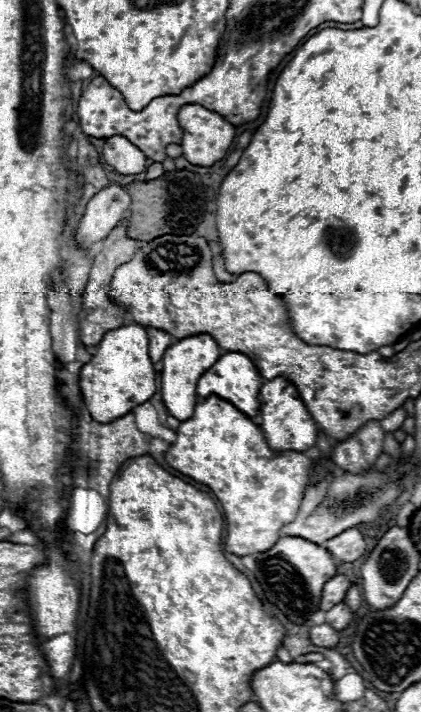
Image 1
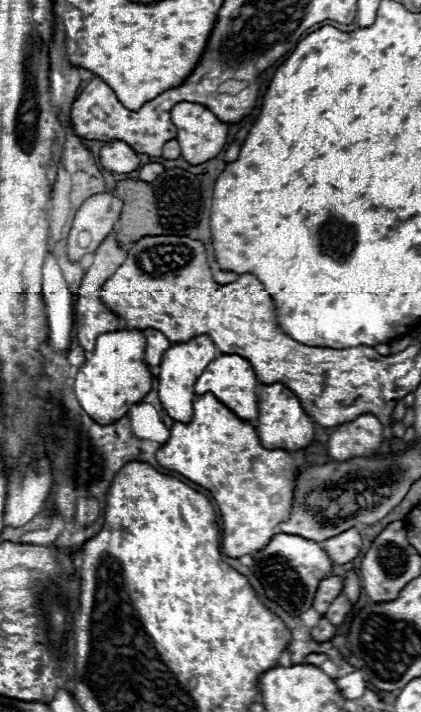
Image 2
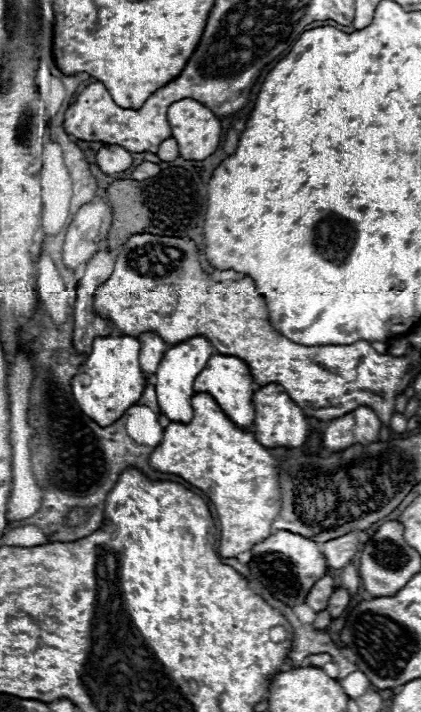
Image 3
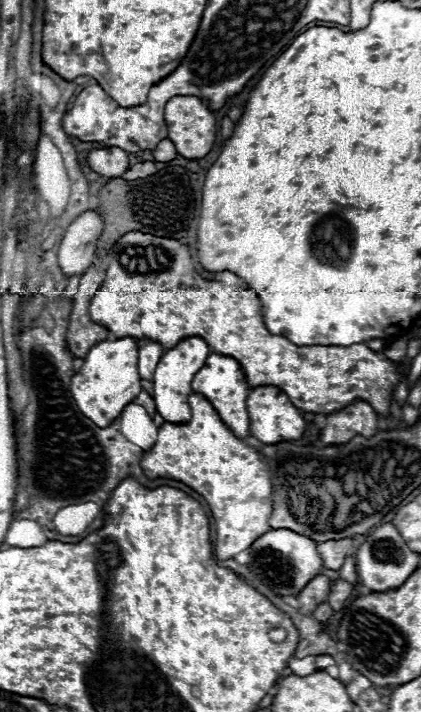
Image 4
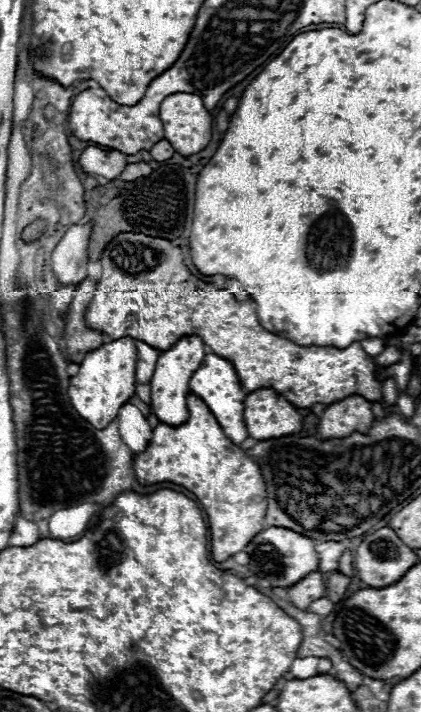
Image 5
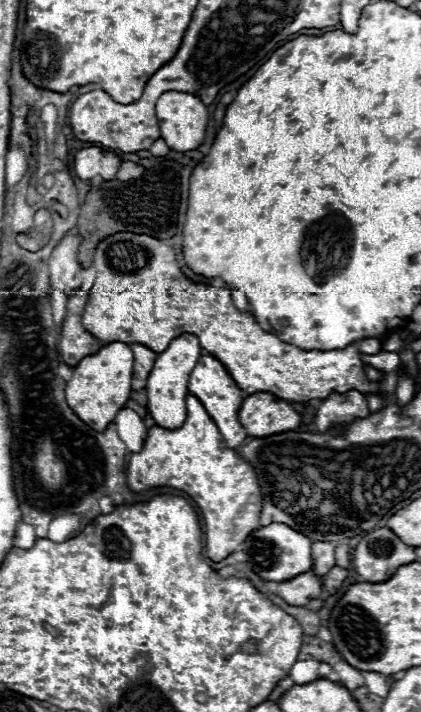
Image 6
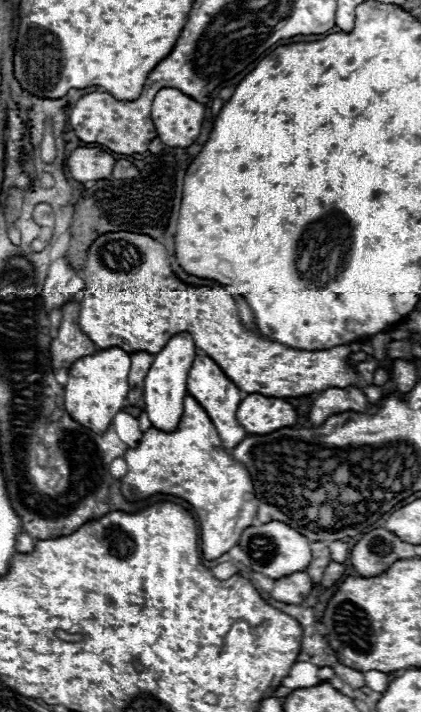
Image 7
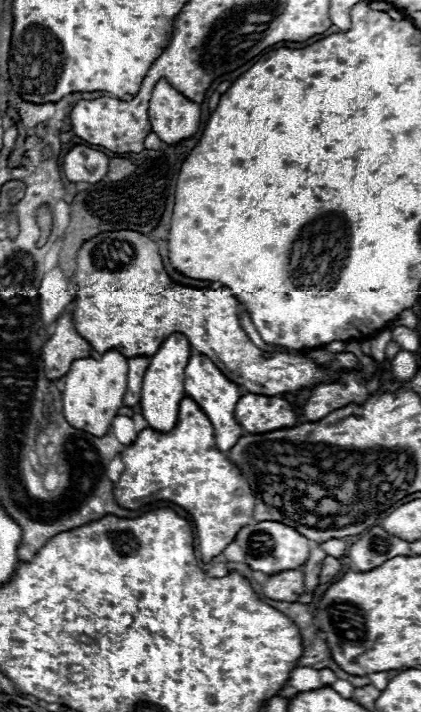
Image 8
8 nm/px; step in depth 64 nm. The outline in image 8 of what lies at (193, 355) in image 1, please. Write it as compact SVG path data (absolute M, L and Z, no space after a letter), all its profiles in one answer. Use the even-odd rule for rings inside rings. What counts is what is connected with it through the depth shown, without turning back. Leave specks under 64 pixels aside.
M180 332L168 336L160 346L160 350L150 358L150 366L142 380L140 406L142 406L142 416L146 418L152 430L168 432L176 426L180 400L184 398L184 370L188 366L188 360L190 360L190 342Z

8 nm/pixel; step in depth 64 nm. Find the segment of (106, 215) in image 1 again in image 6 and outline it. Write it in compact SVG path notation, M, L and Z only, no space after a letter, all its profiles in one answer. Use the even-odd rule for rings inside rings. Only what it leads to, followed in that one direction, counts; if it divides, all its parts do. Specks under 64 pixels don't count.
M80 234L64 236L62 242L52 250L50 256L50 286L52 290L76 292L82 286L82 264L78 262L78 246L82 244Z

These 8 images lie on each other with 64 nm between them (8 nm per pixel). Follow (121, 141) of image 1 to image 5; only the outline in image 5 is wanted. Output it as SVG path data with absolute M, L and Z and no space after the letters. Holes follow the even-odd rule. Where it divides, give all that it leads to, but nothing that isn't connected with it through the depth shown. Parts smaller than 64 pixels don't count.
M86 148L80 156L80 166L86 174L104 176L108 180L114 180L122 174L126 168L126 154L120 150L100 150L100 148Z

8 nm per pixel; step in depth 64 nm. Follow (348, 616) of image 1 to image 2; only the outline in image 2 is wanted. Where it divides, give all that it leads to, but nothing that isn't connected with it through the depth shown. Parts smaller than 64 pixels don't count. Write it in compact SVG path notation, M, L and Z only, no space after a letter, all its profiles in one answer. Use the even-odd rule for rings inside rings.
M340 594L340 596L330 604L330 608L328 608L328 612L326 612L324 616L328 616L328 620L332 620L332 624L338 626L338 624L344 622L344 618L350 614L350 610L352 610L352 604L348 602L348 598L346 598L344 594Z

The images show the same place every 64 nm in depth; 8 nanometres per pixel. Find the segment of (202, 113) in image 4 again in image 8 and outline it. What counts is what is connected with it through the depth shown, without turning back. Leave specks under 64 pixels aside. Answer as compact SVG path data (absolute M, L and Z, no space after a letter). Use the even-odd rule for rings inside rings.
M160 80L152 92L148 118L162 142L174 144L192 138L200 126L200 106Z

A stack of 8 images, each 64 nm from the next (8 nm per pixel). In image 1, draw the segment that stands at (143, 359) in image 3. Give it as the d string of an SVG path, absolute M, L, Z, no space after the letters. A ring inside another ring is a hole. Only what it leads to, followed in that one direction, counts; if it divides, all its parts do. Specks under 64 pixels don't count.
M148 328L148 354L152 358L152 362L162 360L162 354L166 352L166 348L172 344L172 336L164 330L158 328Z

